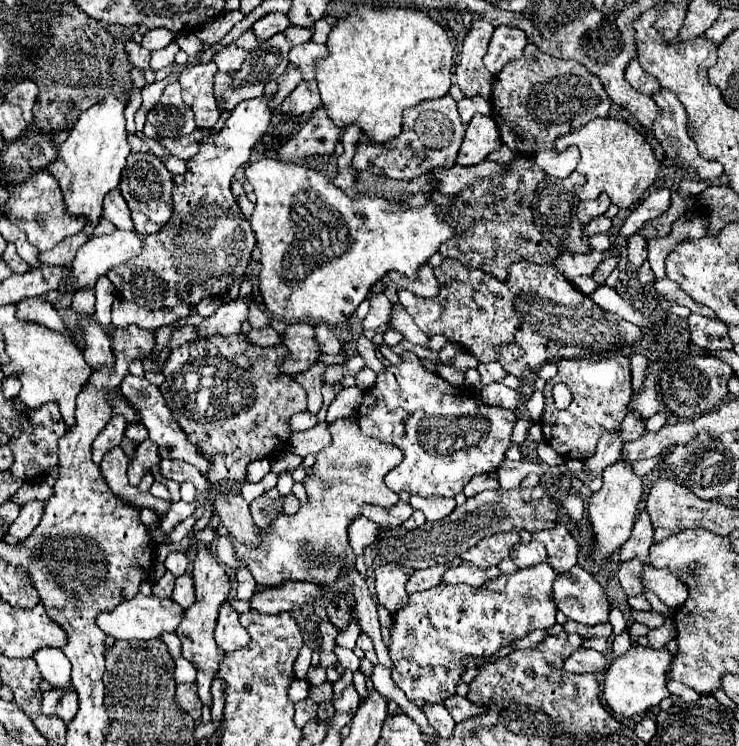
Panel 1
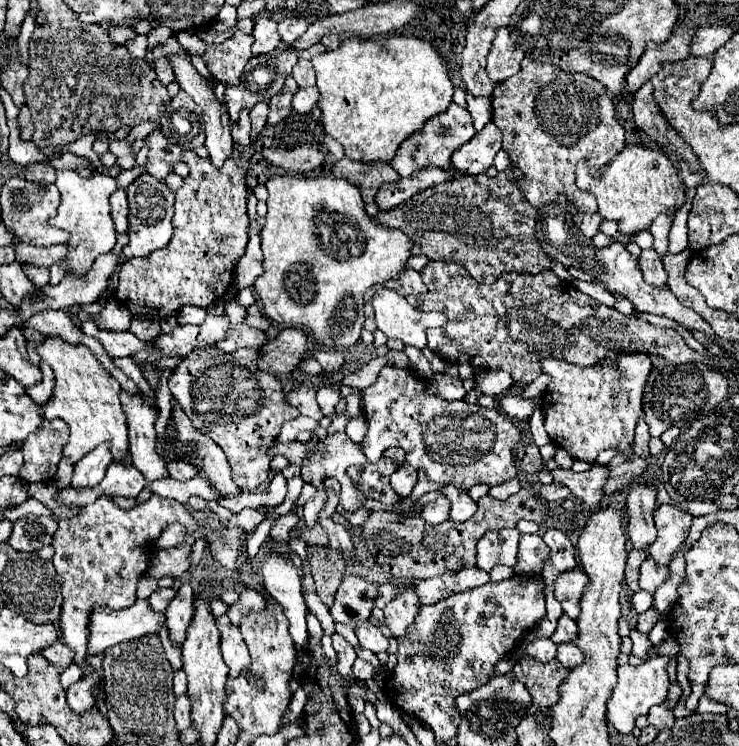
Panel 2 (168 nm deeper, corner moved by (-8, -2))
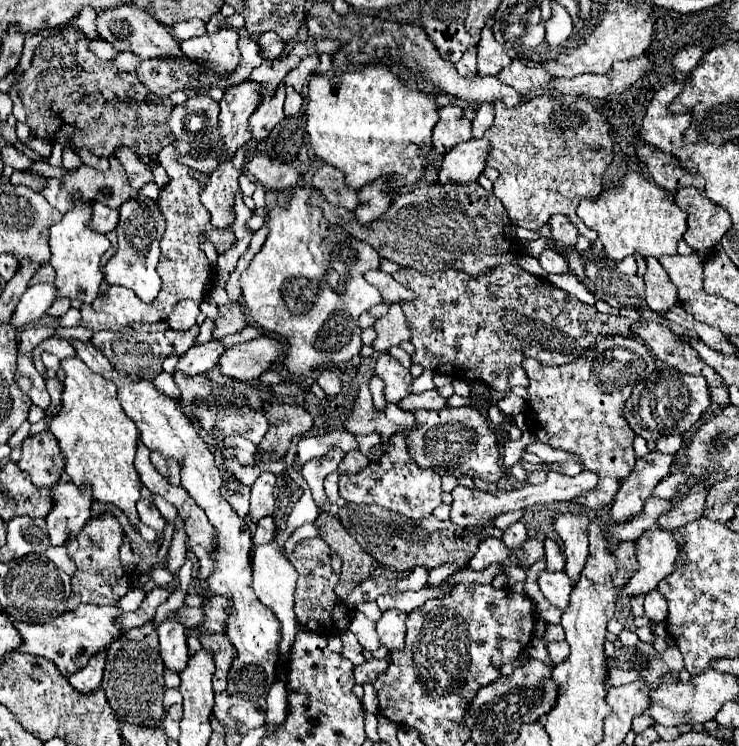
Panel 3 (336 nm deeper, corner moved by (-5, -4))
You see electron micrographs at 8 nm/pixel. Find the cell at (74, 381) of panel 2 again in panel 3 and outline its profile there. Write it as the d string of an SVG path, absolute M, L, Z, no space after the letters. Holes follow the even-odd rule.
M68 357L62 359L62 369L66 373L64 379L64 393L62 393L62 407L60 411L50 419L50 431L56 435L62 455L64 455L64 473L70 475L70 479L76 485L92 485L92 497L100 503L112 503L116 507L120 507L128 519L132 521L132 525L136 525L138 513L136 513L136 501L140 499L140 477L134 469L134 453L136 453L136 441L138 441L138 429L134 425L134 421L128 421L128 415L124 413L124 409L120 409L120 403L116 399L116 385L108 379L104 379L102 375L94 373L88 365L84 365L84 361L80 361L78 357Z

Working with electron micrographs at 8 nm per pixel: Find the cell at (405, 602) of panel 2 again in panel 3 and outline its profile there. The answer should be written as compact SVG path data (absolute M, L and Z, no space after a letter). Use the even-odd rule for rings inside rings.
M388 609L388 611L382 613L382 617L376 623L376 631L380 635L380 643L384 647L388 647L390 651L404 647L404 637L406 637L404 619L406 619L404 613Z

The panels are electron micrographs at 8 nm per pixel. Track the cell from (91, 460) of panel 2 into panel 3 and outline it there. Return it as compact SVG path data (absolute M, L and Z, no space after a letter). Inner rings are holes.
M54 483L52 491L52 509L46 515L46 527L50 545L64 545L70 533L78 533L86 519L92 515L92 485L78 487L74 483Z

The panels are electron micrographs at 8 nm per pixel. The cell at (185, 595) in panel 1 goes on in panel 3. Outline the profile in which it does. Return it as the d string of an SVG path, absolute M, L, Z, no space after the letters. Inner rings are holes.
M172 613L160 627L160 655L164 659L164 665L176 673L180 673L186 667L188 661L188 645L186 645L186 633L188 627L184 627L178 621L178 615Z

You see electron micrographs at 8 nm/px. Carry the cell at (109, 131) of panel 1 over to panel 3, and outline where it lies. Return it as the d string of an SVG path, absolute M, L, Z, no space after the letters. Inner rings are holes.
M78 191L72 197L72 207L64 213L60 223L54 223L50 227L50 251L52 251L52 259L50 265L56 271L56 289L58 289L58 297L70 297L70 299L80 299L84 295L84 303L90 305L96 295L98 295L98 285L102 281L102 273L98 269L100 257L106 249L110 249L110 241L106 235L90 229L90 221L92 221L92 203L82 197L82 193Z

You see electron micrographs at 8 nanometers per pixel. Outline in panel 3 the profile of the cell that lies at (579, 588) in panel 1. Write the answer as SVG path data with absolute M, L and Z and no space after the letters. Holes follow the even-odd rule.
M544 571L538 577L538 585L540 585L540 591L544 593L544 597L554 607L558 607L562 611L568 609L568 599L570 599L570 593L574 589L574 581L568 577L566 571L558 571L558 573Z

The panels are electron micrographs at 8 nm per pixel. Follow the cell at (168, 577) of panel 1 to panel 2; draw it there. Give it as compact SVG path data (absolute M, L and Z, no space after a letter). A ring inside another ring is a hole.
M157 589L151 597L149 597L149 603L153 607L153 611L159 611L163 613L165 607L169 605L169 601L175 597L175 589Z

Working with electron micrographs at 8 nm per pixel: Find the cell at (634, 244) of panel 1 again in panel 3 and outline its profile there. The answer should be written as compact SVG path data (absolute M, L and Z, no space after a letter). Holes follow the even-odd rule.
M648 257L646 259L646 275L644 275L644 283L646 283L646 303L652 311L656 313L664 313L668 311L674 303L678 303L676 297L676 289L672 289L672 283L668 281L668 275L664 273L662 265L658 263L658 259Z

